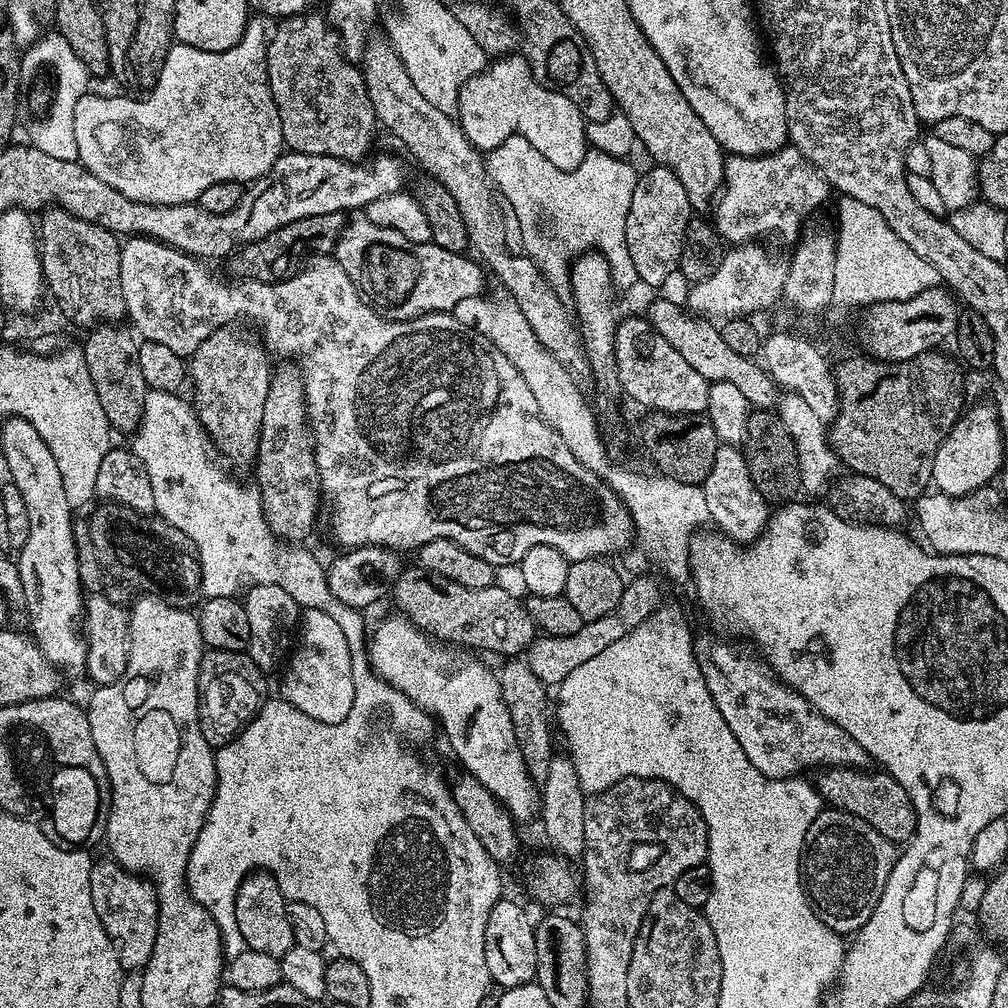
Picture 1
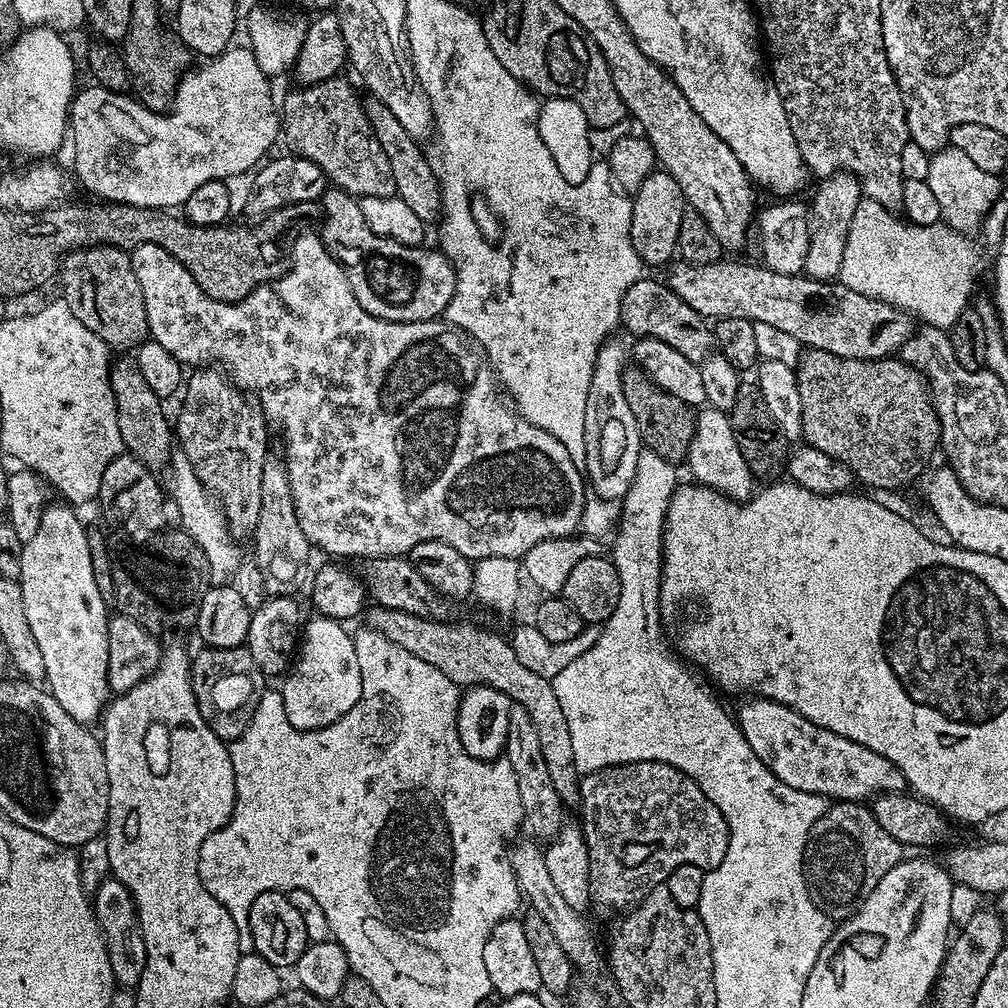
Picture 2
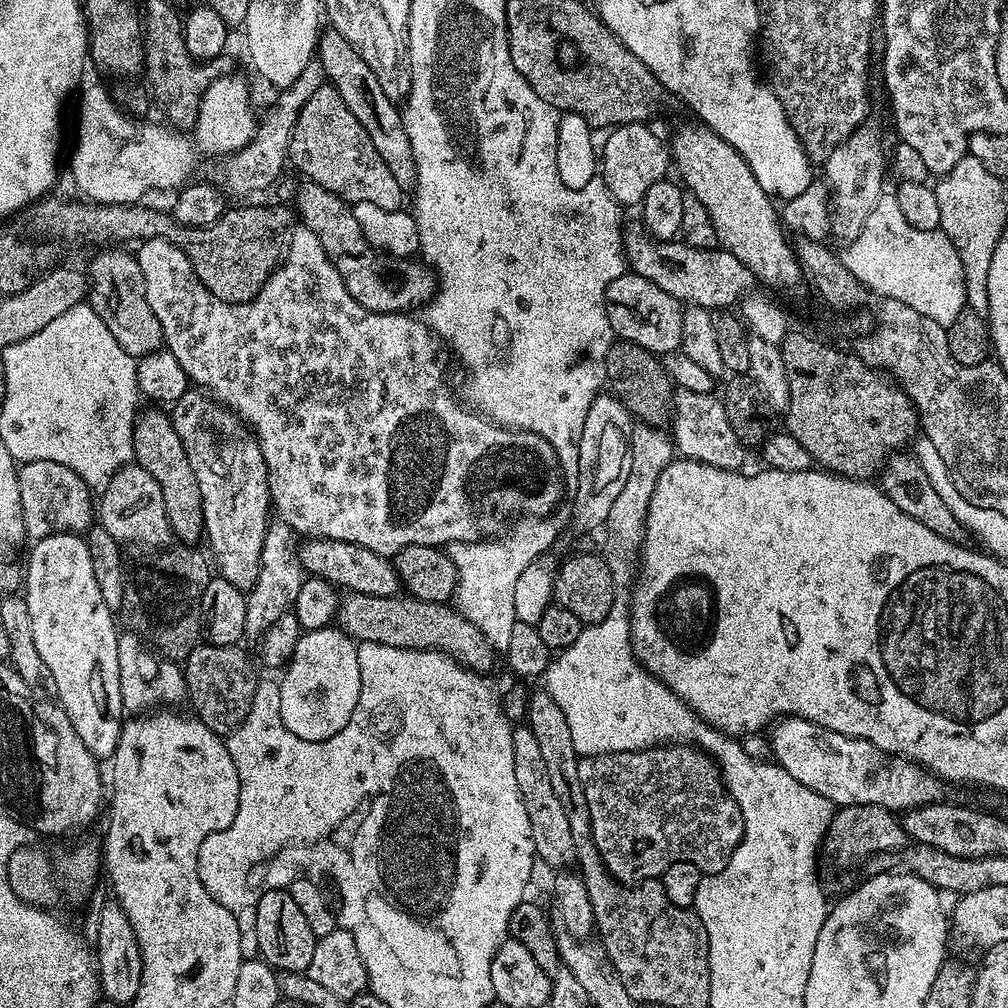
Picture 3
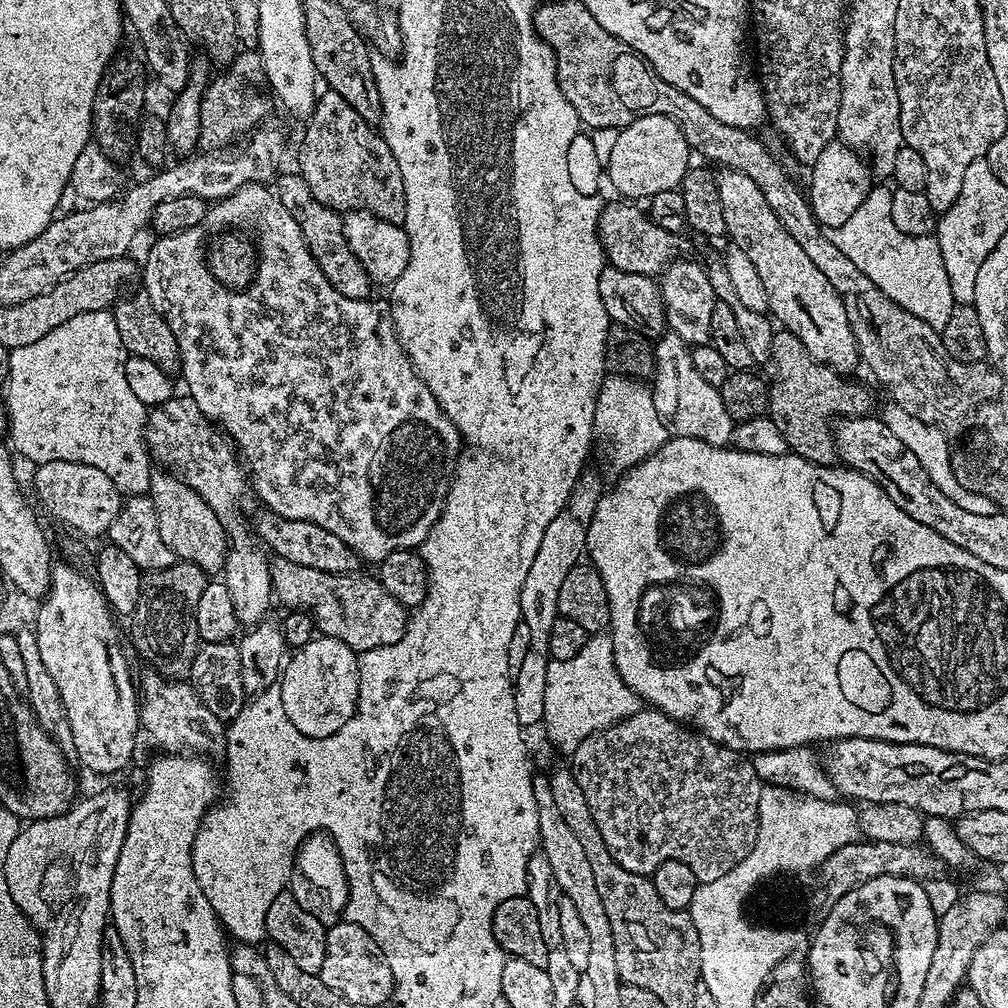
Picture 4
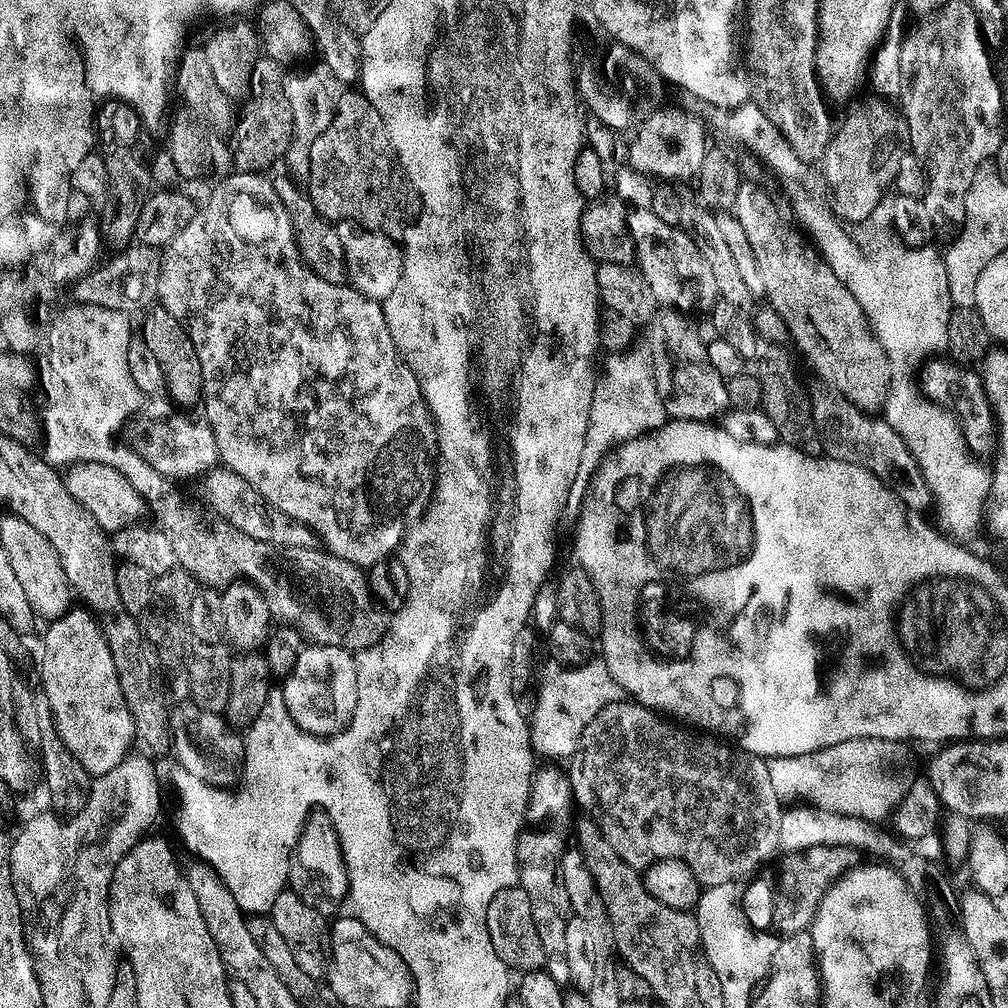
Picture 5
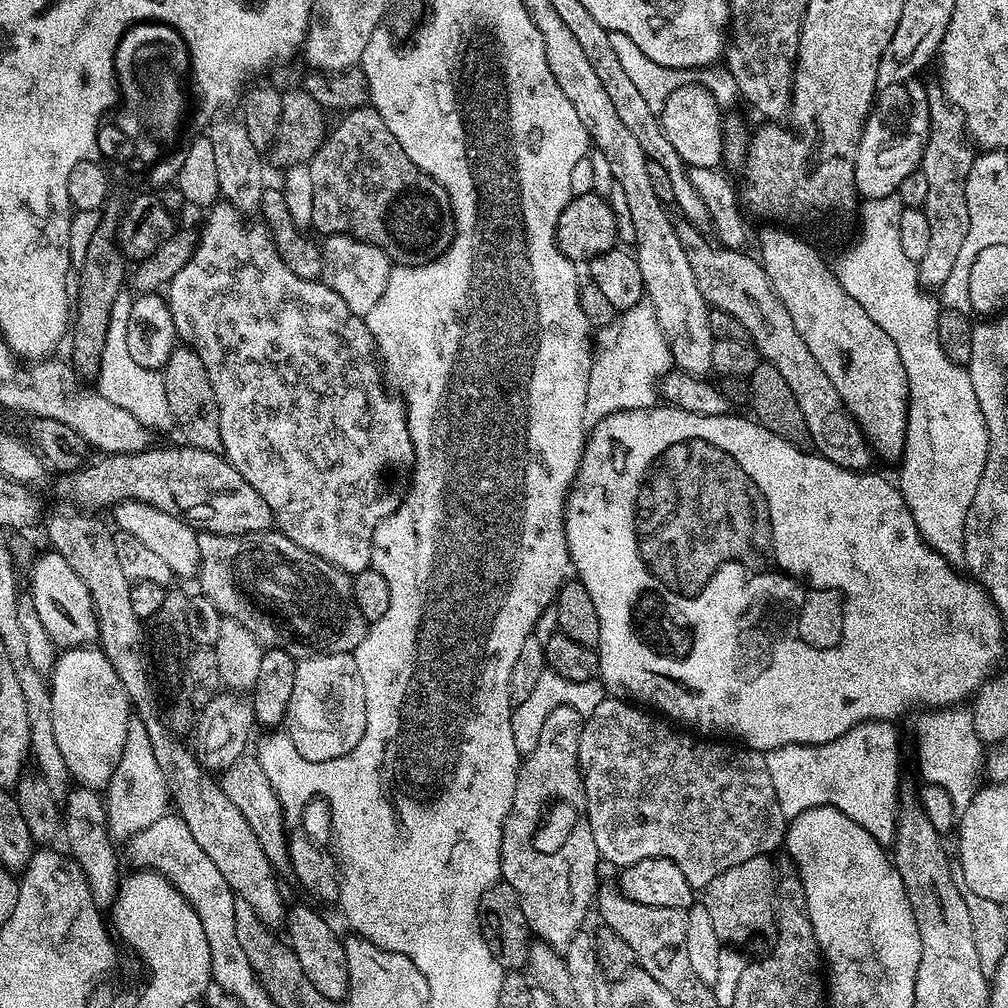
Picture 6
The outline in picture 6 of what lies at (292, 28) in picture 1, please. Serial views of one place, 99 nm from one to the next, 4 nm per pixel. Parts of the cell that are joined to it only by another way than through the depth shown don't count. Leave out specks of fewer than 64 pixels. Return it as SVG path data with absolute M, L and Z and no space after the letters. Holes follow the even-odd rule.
M371 106L355 108L353 112L343 113L339 120L340 125L333 132L331 129L325 135L322 146L307 163L314 185L314 218L311 227L317 228L324 236L353 236L355 240L370 242L374 246L378 246L378 250L385 252L393 265L426 264L429 260L436 259L450 246L454 231L452 207L448 204L448 195L444 193L444 187L434 178L430 178L430 174L426 174L418 166L414 166L414 162L410 162L410 158L406 158L406 150L402 150L402 146L398 146L398 138L394 138L394 134L390 134L386 122L382 122L382 118L376 113L375 108Z

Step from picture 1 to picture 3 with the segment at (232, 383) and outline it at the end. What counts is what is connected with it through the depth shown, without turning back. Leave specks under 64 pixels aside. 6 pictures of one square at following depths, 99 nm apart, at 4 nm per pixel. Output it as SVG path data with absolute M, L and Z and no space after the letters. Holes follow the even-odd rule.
M190 390L182 394L182 398L178 398L170 408L172 425L174 430L178 430L178 438L182 438L182 450L186 450L190 470L194 470L194 478L198 482L200 513L204 516L203 535L206 537L206 544L208 540L209 546L212 547L210 556L214 561L215 571L219 579L247 590L254 586L258 578L262 542L266 538L266 530L270 523L266 462L262 458L260 444L251 428L225 404L215 398L204 400L203 395L205 396L205 393L200 390Z

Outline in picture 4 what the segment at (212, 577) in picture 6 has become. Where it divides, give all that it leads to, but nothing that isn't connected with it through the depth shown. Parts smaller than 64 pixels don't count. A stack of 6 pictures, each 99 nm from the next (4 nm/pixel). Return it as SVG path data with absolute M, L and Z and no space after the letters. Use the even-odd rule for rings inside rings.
M156 470L150 478L147 495L158 514L158 534L162 534L162 542L170 546L170 550L176 555L177 561L198 566L205 574L219 573L224 567L224 559L228 556L230 541L224 533L224 524L218 522L218 514L210 510L210 506L186 483L171 470ZM272 556L268 570L272 579L272 591L275 599L285 604L285 609L299 610L308 613L312 618L315 631L322 636L338 638L338 642L346 642L350 650L355 652L369 652L382 646L390 646L402 638L408 629L410 619L409 609L398 602L380 585L379 579L372 580L365 574L326 574L326 570L314 570L312 566L298 566L298 562L290 562L281 556Z

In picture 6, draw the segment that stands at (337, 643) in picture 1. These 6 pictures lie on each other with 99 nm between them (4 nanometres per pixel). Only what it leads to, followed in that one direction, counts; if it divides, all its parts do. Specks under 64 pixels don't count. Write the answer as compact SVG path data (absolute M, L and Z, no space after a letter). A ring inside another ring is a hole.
M347 652L338 654L326 654L325 656L306 656L297 659L296 673L294 674L294 690L290 693L290 702L288 703L288 714L286 717L286 731L288 737L294 742L294 750L302 754L310 762L326 762L330 758L342 758L342 754L350 754L358 742L362 742L362 734L366 730L366 690L362 690L362 674L358 674L355 655Z

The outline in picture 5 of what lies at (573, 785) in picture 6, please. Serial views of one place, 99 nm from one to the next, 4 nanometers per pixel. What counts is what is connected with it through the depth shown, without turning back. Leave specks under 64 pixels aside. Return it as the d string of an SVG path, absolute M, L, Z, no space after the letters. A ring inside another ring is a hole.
M563 767L544 768L541 772L539 769L532 778L532 789L528 799L528 814L526 817L527 823L529 825L533 824L536 828L525 827L516 843L516 865L520 871L518 884L519 887L526 890L526 894L530 898L530 910L534 914L534 926L538 930L538 938L542 938L546 970L550 974L550 978L554 978L554 982L558 982L561 986L567 985L570 981L570 966L566 966L566 926L570 919L570 909L566 898L566 886L560 878L560 862L570 848L568 840L570 844L570 833L574 828L572 808L574 812L572 787L568 781L567 771Z

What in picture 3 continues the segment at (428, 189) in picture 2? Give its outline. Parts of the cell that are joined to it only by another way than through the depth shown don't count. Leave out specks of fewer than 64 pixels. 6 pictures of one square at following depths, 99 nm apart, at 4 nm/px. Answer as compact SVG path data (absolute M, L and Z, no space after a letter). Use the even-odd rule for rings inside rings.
M328 30L319 37L318 43L318 63L326 77L327 83L342 94L342 102L346 102L346 107L358 122L362 122L362 130L370 134L370 142L374 142L374 150L378 150L378 155L382 162L390 169L390 174L394 174L394 179L405 194L411 193L416 186L416 163L414 154L410 146L410 138L406 134L403 111L398 107L397 101L392 100L382 90L378 83L378 78L366 62L362 62L362 56L342 34L333 30Z

